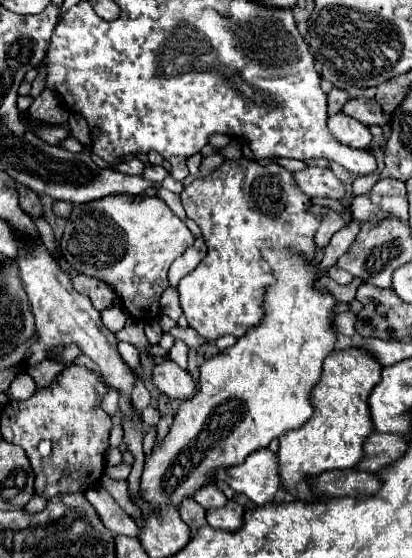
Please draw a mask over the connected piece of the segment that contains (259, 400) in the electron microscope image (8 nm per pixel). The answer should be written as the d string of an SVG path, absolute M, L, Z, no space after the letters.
M266 251L264 259L272 265L276 277L276 283L266 289L264 319L260 325L248 329L234 347L200 365L200 389L178 407L168 435L154 445L150 455L146 455L138 493L130 495L134 505L138 501L148 505L148 511L142 513L144 517L158 513L164 505L180 507L186 497L192 497L204 485L214 483L218 469L240 465L250 453L268 447L270 441L282 433L304 425L312 415L310 395L320 379L322 363L336 343L336 333L332 331L332 309L338 301L330 293L322 293L314 287L318 261L304 261L292 251Z

